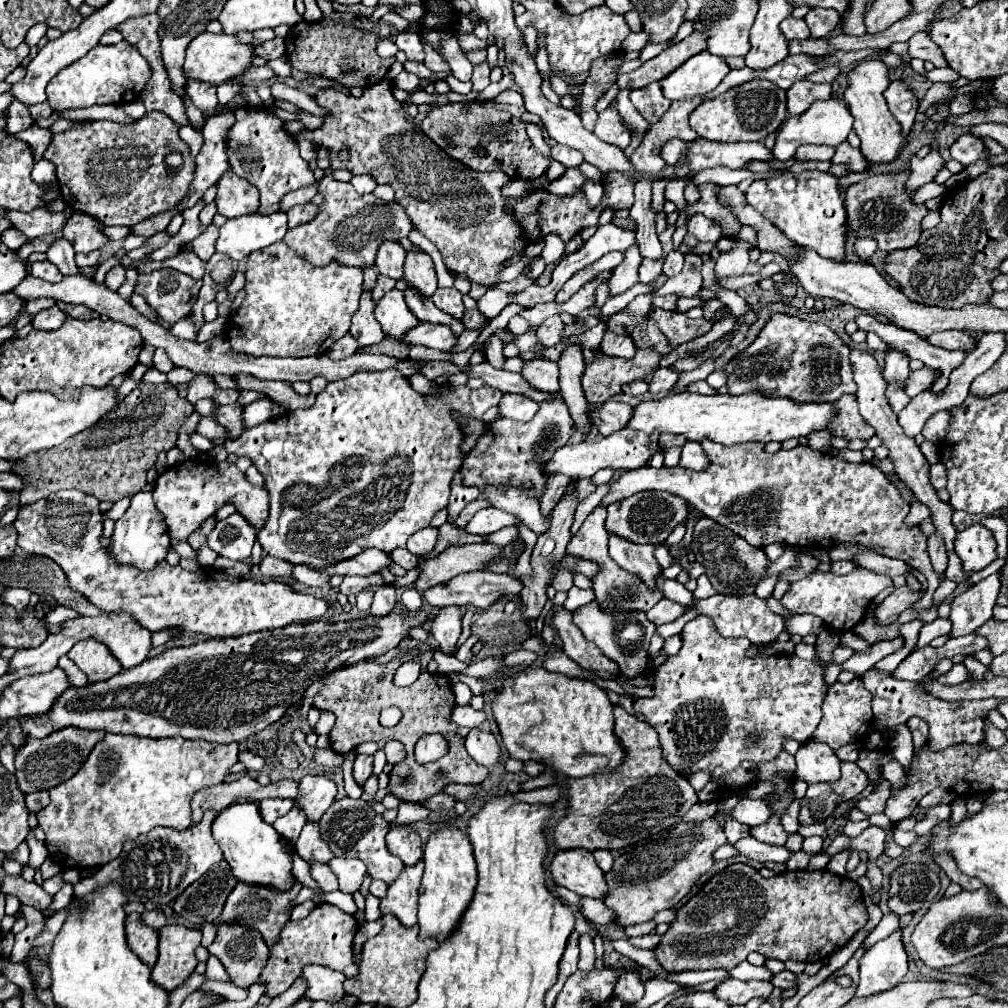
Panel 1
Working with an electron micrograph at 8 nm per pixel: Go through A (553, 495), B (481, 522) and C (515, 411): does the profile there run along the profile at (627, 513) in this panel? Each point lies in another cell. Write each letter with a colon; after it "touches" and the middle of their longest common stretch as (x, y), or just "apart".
A: apart
B: apart
C: apart

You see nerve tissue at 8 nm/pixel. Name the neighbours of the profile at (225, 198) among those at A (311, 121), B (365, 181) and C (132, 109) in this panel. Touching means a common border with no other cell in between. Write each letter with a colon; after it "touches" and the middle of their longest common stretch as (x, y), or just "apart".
A: apart
B: apart
C: apart

